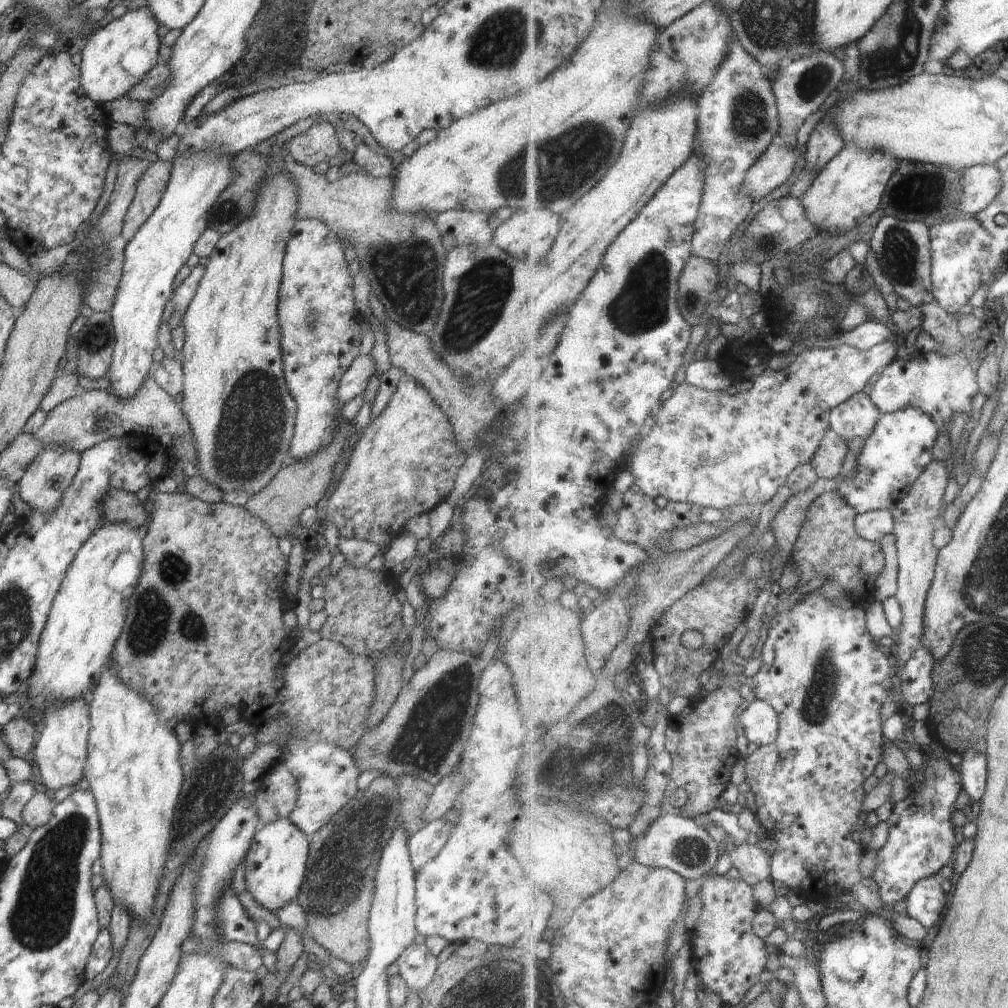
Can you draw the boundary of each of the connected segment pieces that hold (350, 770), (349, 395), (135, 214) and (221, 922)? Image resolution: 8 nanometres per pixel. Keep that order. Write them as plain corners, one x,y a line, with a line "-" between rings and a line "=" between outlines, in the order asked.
307,739
289,740
291,748
287,753
282,754
282,762
288,767
292,776
297,780
299,791
294,810
288,816
292,824
295,824
302,830
304,836
313,835
320,828
332,821
333,816
349,804
357,792
356,780
360,774
360,770
356,767
356,760
352,751
334,746
332,743
317,742
310,743
=
358,355
339,380
337,397
341,404
363,394
375,372
374,359
370,355
=
164,158
151,163
141,174
136,194
126,211
120,238
128,244
140,227
152,216
166,190
173,163
=
226,885
219,896
211,918
211,928
215,931
215,938
220,943
238,941
258,946
256,928
244,915
243,906
231,886

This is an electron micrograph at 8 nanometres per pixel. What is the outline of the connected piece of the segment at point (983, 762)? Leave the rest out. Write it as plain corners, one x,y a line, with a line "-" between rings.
976,749
964,753
963,758
961,773
965,790
974,800
982,801
988,788
989,758

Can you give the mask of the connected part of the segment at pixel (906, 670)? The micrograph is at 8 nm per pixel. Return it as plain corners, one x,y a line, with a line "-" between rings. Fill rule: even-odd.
920,646
912,658
902,666
902,692
912,706
930,704
935,695
935,664
937,658
925,646

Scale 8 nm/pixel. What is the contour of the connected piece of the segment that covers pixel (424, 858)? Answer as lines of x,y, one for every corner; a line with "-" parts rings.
442,818
426,823
407,842
409,859
413,871
419,870
428,864
444,848
451,833
451,826

